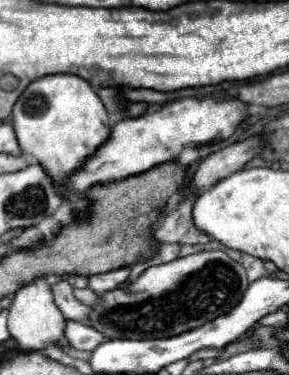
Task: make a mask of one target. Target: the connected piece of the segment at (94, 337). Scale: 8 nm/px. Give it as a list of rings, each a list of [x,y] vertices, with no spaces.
[[[79,321],[65,323],[65,337],[71,347],[83,349],[83,351],[93,351],[97,345],[101,345],[107,339],[97,329],[91,329],[91,325],[85,325]]]

